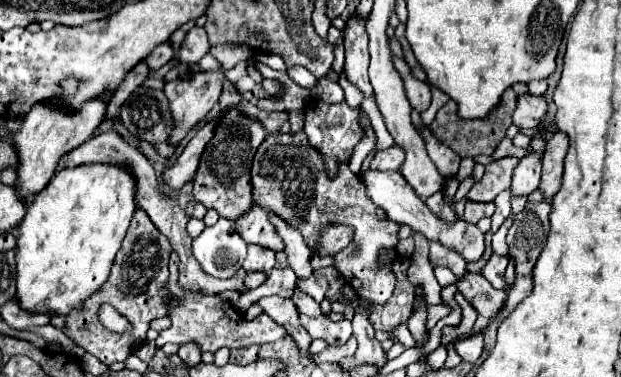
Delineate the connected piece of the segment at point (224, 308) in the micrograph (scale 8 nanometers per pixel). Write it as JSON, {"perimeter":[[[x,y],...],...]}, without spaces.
{"perimeter":[[[171,254],[169,260],[169,280],[167,280],[167,290],[173,294],[169,300],[169,318],[171,318],[171,328],[159,333],[155,340],[157,348],[161,348],[167,343],[185,344],[195,340],[201,350],[205,352],[217,352],[219,348],[243,348],[251,344],[261,344],[261,342],[275,342],[281,340],[287,334],[287,330],[277,324],[271,316],[265,312],[257,316],[255,320],[245,320],[245,316],[229,302],[221,302],[219,296],[201,296],[201,298],[187,298],[181,288],[177,286],[177,270],[179,270],[179,256]]]}

